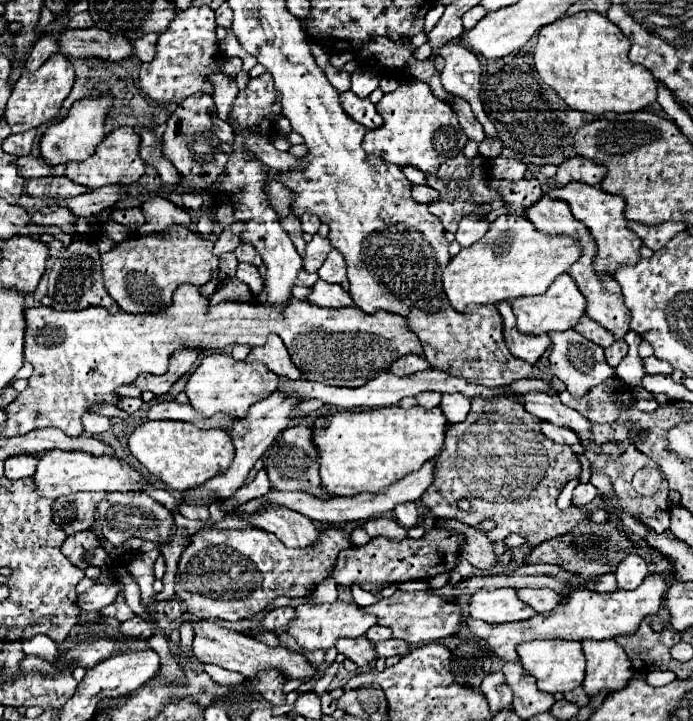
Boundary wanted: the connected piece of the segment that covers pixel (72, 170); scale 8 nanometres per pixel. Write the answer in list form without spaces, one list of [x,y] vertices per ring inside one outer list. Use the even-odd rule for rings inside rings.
[[[120,126],[114,132],[110,132],[88,160],[66,164],[66,176],[72,182],[88,186],[92,190],[106,184],[134,184],[140,180],[142,174],[144,162],[140,160],[140,134],[130,126]]]

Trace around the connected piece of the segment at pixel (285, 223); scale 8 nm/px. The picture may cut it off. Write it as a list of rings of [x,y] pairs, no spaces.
[[[288,214],[288,216],[280,218],[280,224],[282,224],[282,228],[290,234],[290,240],[292,240],[292,244],[296,246],[296,250],[298,250],[300,254],[304,254],[304,246],[306,246],[306,242],[304,242],[304,238],[302,238],[300,220],[298,220],[294,214]]]

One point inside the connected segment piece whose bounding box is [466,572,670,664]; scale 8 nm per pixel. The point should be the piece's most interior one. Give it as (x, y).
(586, 614)

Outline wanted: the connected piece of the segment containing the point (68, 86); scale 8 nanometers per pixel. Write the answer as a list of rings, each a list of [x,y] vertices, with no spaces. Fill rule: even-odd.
[[[60,52],[52,58],[48,58],[48,62],[44,62],[36,72],[32,72],[32,74],[24,72],[20,76],[20,80],[14,84],[12,96],[10,96],[10,100],[6,104],[6,112],[4,112],[4,118],[10,124],[12,132],[24,132],[30,128],[38,128],[40,124],[52,120],[58,114],[64,98],[72,90],[72,84],[76,78],[74,72],[76,70],[74,70],[72,62],[68,58],[64,58]]]

